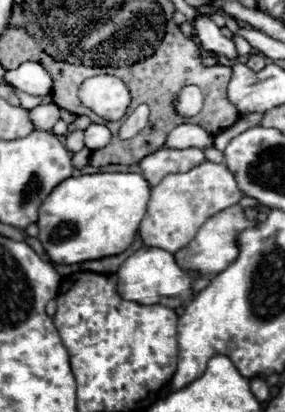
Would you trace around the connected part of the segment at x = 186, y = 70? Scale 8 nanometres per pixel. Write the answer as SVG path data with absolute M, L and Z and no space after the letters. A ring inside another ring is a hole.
M168 24L166 28L166 42L162 42L162 46L158 46L158 50L154 52L154 56L130 66L130 68L116 68L116 76L122 78L126 82L126 86L130 88L132 94L132 108L136 108L138 104L148 104L152 114L150 114L150 126L146 126L140 134L136 134L132 138L132 142L124 142L118 138L118 128L120 124L108 124L108 128L112 130L112 140L106 148L92 152L90 156L90 164L92 166L106 166L106 164L124 164L124 166L132 166L138 164L142 158L154 154L156 150L164 148L166 142L166 134L170 134L170 130L174 130L174 126L180 126L184 122L190 124L198 124L198 126L232 126L238 118L240 112L226 100L226 84L230 80L232 70L228 66L212 66L206 68L200 60L200 50L198 44L184 36L178 28L178 24ZM186 84L196 84L202 94L204 94L204 108L196 114L196 118L184 118L178 116L176 112L176 96L180 92L180 88L184 88Z

